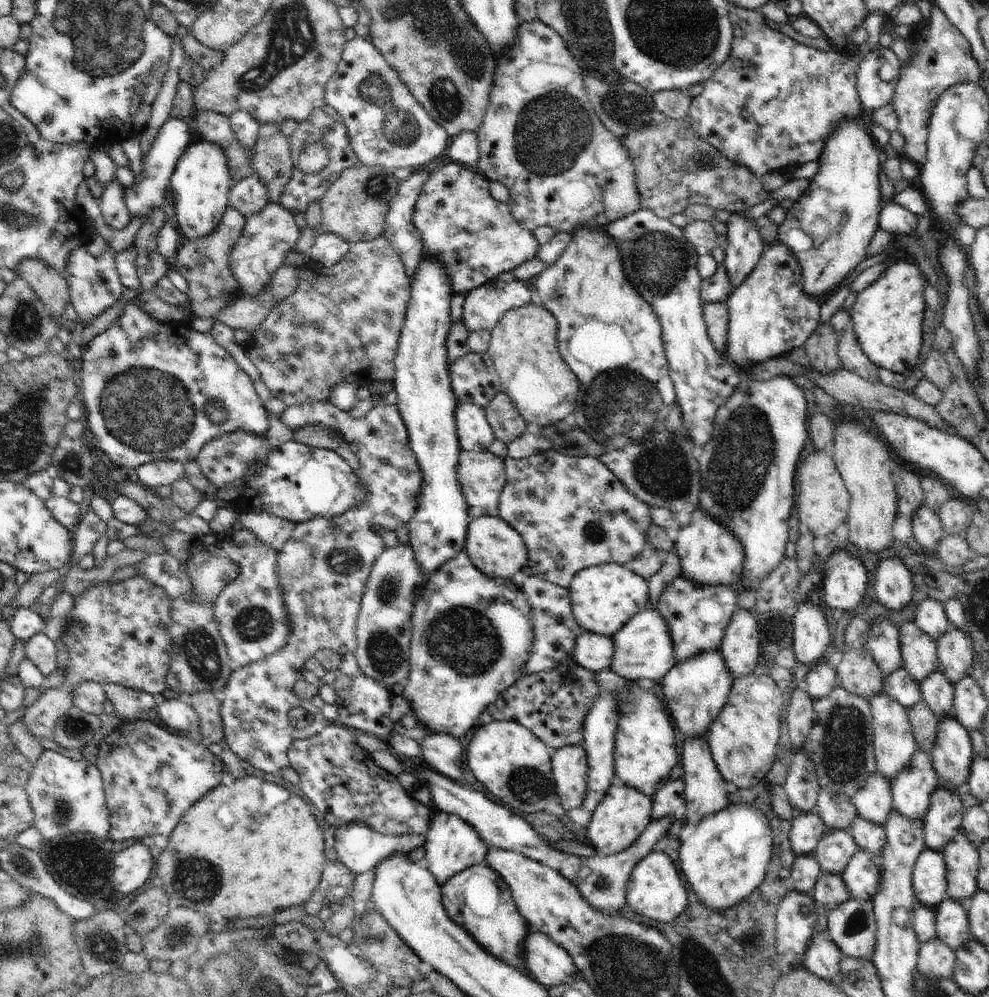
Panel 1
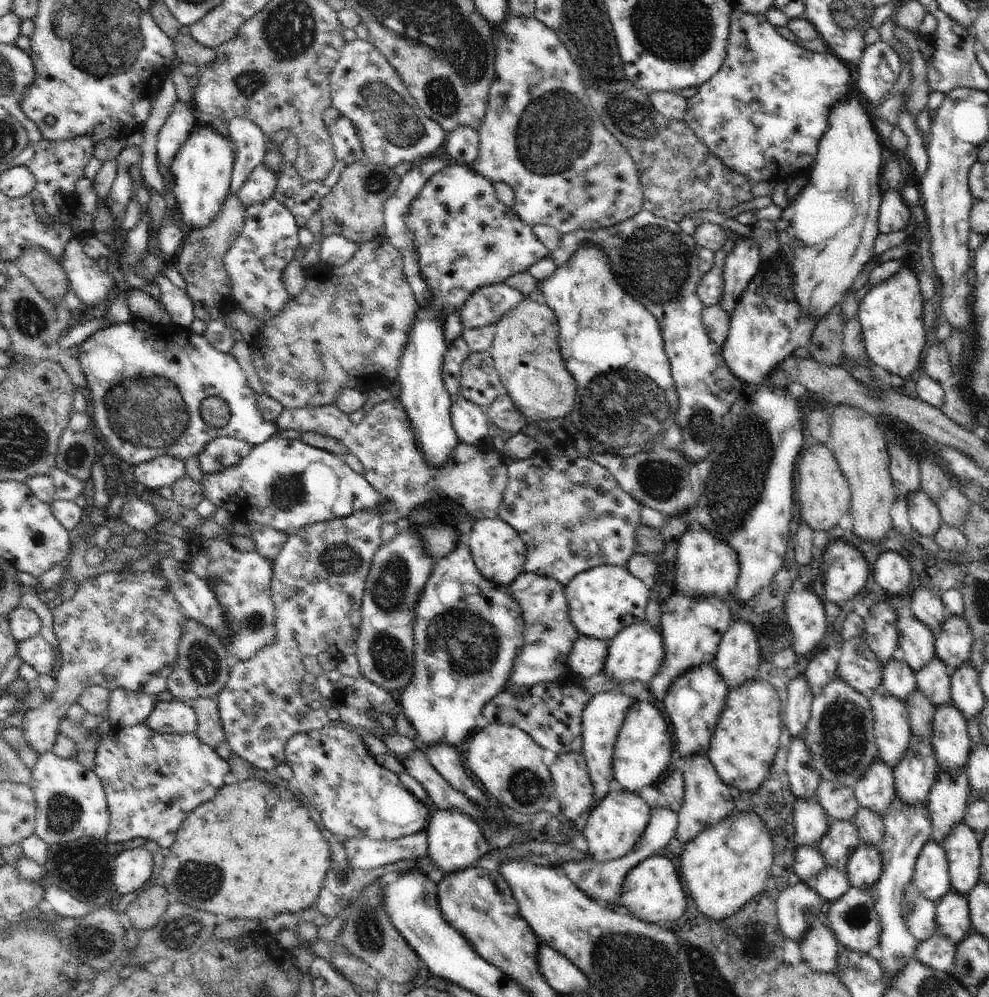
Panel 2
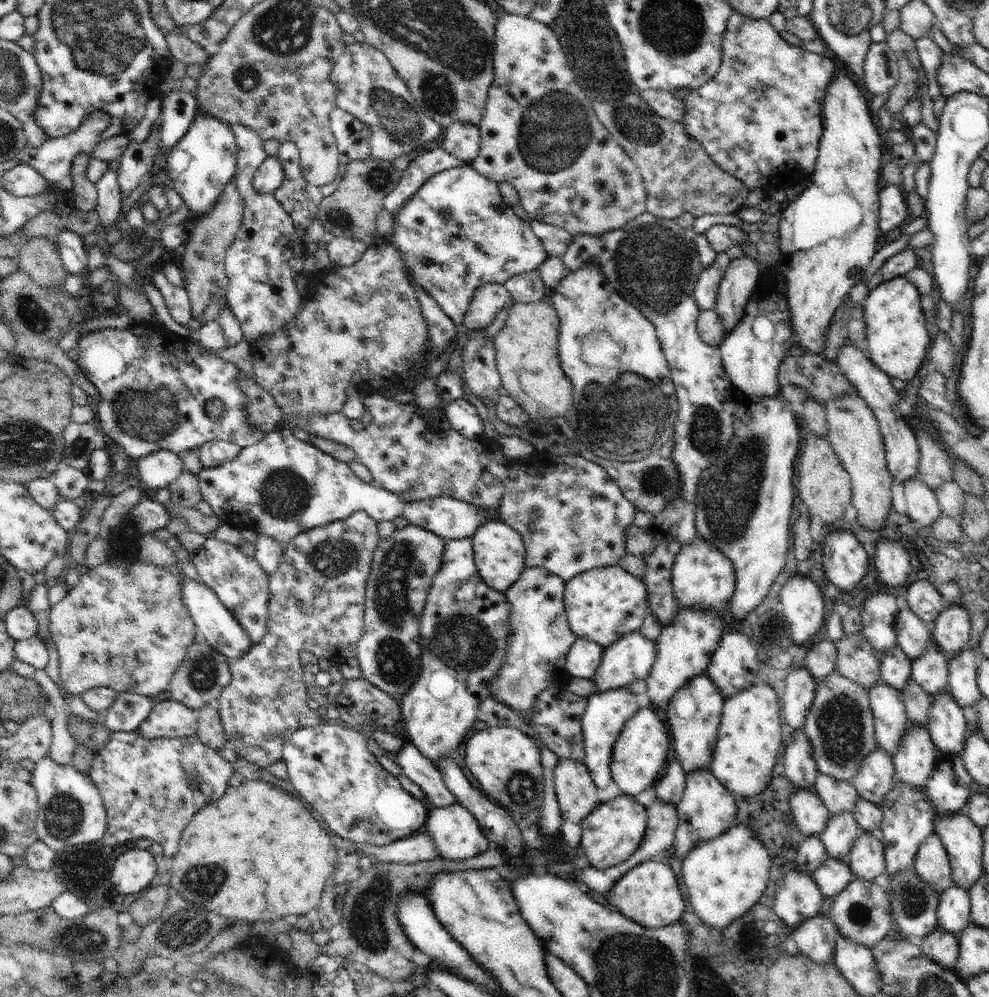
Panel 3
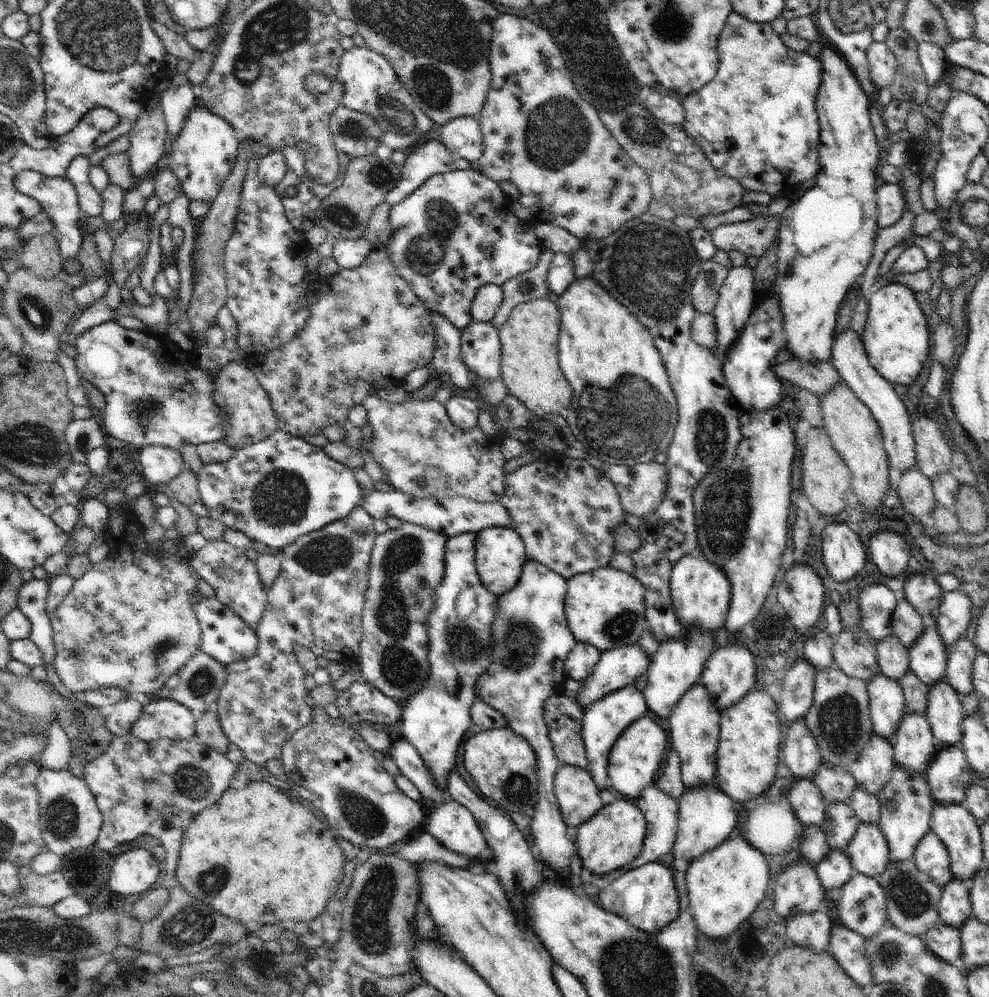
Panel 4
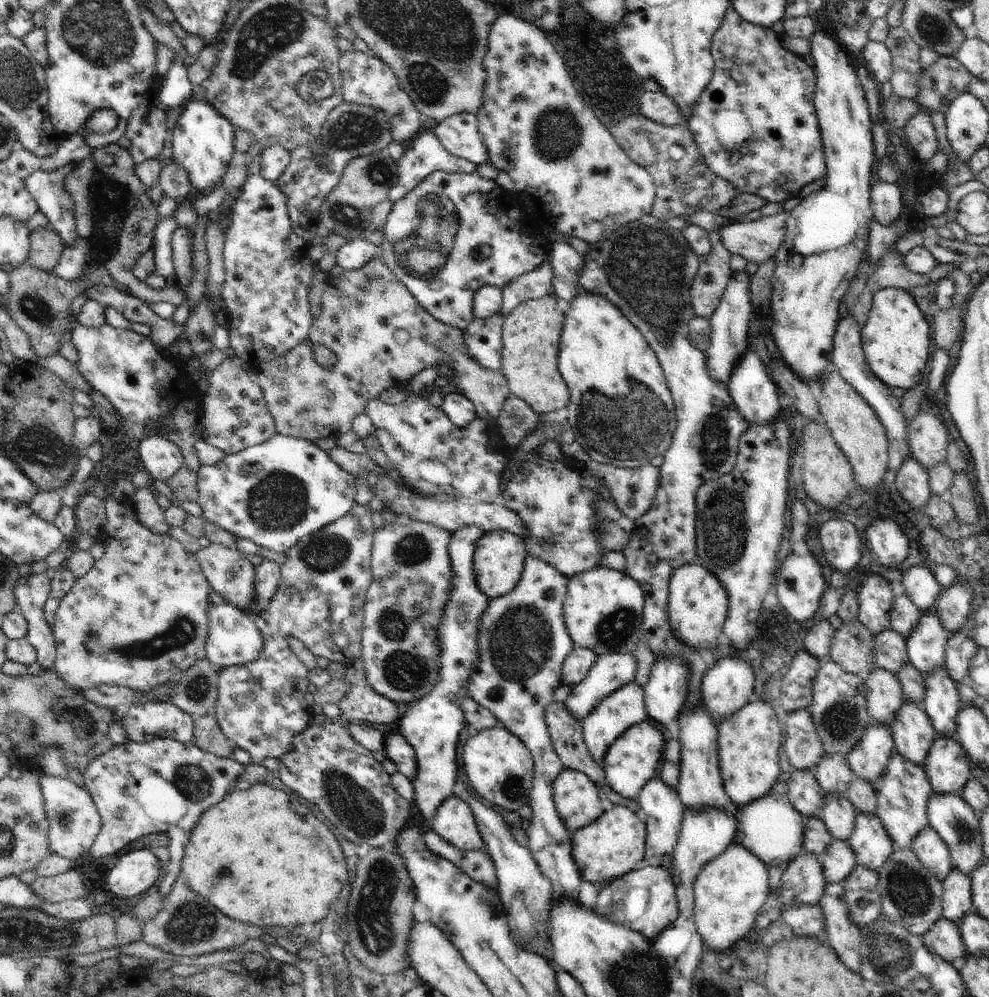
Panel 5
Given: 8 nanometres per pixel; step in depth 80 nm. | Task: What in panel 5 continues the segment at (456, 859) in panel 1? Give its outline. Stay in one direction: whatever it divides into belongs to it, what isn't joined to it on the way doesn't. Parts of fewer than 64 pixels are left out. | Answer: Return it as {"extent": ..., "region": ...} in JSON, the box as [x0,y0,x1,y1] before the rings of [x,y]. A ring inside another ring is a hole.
{"extent":[426,797,485,851],"region":[[[460,797],[444,800],[426,826],[458,848],[473,851],[485,846],[470,805]]]}

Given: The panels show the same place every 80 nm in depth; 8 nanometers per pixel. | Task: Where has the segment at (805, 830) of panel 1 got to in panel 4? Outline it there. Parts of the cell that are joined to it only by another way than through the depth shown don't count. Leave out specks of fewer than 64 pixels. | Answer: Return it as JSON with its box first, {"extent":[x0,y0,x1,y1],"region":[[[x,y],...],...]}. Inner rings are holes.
{"extent":[787,778,828,828],"region":[[[797,778],[787,797],[804,828],[810,825],[821,828],[826,820],[828,802],[813,779]]]}

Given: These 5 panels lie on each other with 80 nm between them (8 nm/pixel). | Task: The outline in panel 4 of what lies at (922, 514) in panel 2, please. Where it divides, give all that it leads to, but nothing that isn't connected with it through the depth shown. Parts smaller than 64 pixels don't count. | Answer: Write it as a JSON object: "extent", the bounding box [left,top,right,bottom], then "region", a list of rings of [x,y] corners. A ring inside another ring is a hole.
{"extent":[897,466,936,519],"region":[[[916,466],[901,474],[897,493],[907,512],[918,519],[936,506],[933,484]]]}

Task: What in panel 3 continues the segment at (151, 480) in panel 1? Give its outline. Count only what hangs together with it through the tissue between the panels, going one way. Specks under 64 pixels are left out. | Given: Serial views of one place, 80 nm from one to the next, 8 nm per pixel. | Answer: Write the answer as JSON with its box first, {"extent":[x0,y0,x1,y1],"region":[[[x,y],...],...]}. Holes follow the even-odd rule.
{"extent":[134,450,184,494],"region":[[[160,450],[138,459],[134,474],[143,484],[146,493],[151,494],[170,486],[184,471],[181,456],[168,450]]]}

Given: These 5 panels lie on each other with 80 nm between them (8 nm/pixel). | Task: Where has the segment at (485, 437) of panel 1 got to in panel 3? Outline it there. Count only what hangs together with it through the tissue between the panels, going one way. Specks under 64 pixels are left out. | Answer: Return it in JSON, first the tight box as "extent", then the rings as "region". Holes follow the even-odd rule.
{"extent":[445,399,483,439],"region":[[[455,399],[446,404],[445,417],[454,430],[469,439],[483,437],[483,424],[478,410],[468,399]]]}

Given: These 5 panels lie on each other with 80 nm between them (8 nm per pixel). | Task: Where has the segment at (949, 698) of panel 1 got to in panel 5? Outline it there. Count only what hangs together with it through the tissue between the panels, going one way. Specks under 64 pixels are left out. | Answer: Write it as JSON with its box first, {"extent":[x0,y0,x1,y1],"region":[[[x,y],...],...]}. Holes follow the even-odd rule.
{"extent":[906,608,952,676],"region":[[[935,608],[923,613],[917,621],[916,628],[913,628],[906,639],[907,655],[909,661],[926,676],[933,668],[945,664],[945,646],[952,633],[944,628]]]}

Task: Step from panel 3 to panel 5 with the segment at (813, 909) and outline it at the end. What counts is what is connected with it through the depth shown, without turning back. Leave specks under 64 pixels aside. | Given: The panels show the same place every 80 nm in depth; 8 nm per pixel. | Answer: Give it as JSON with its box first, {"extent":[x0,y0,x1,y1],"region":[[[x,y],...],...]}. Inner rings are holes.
{"extent":[781,852,827,907],"region":[[[804,852],[789,862],[781,876],[781,900],[786,902],[786,907],[798,903],[819,904],[827,885],[822,858]]]}

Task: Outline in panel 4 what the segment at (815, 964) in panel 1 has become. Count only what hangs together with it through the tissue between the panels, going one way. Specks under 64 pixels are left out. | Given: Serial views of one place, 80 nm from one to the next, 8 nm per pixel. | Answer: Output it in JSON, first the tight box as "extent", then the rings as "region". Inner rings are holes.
{"extent":[785,907,832,953],"region":[[[824,907],[811,913],[796,913],[787,918],[785,933],[796,944],[811,948],[819,953],[826,951],[832,932],[832,918]]]}

